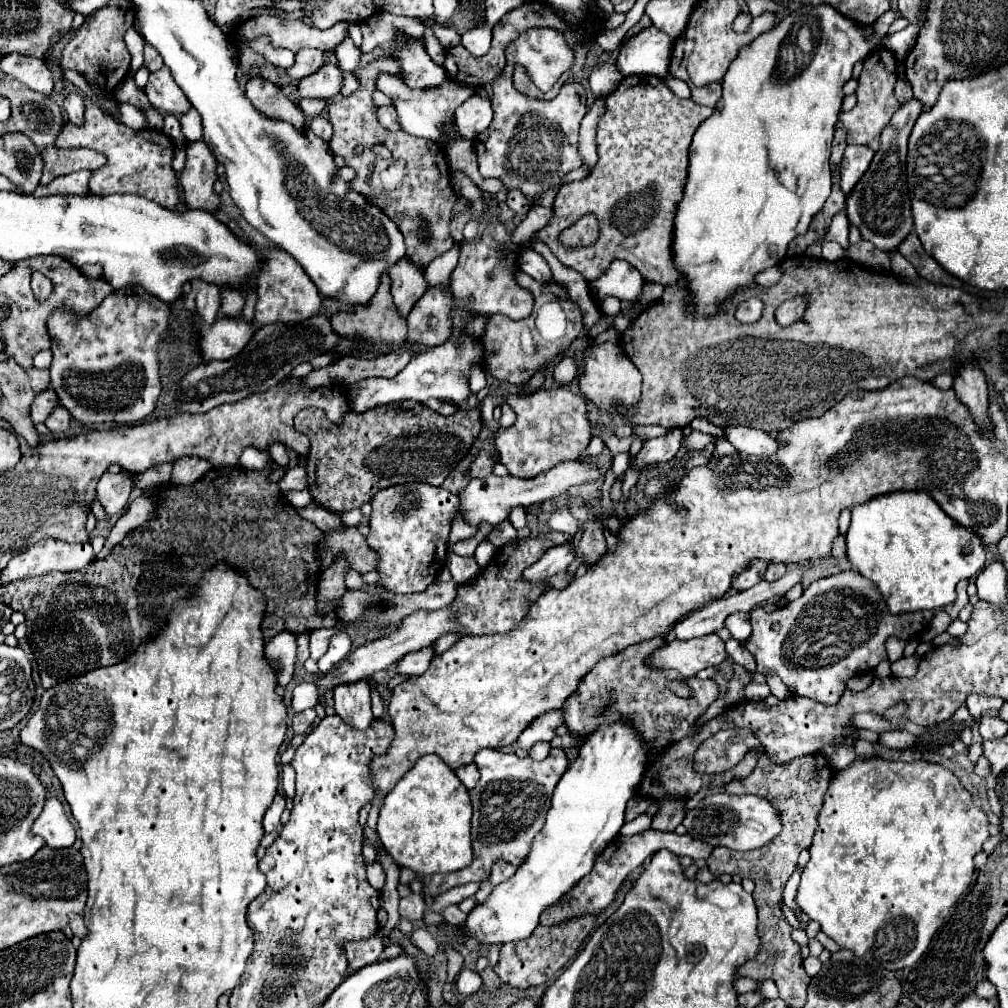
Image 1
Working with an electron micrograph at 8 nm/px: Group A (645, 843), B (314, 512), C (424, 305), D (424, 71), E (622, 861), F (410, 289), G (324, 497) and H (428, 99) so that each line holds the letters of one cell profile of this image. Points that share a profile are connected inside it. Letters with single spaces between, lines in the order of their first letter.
A E
B
C
D
F
G
H

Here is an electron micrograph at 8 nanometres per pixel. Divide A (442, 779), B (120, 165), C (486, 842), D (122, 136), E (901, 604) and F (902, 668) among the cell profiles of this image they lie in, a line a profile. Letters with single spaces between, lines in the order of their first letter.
A
B D
C
E
F

